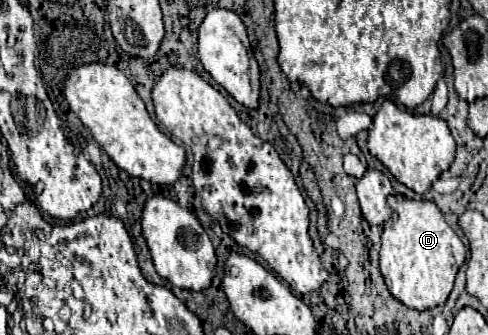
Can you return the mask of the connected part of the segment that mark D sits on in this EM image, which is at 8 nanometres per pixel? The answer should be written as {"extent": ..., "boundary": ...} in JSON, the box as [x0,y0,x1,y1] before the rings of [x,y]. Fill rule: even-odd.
{"extent":[380,197,466,311],"boundary":[[[388,197],[392,217],[382,231],[380,273],[394,299],[410,309],[426,311],[442,305],[454,285],[456,273],[466,259],[466,247],[460,237],[448,227],[440,209],[430,201],[398,201]]]}

